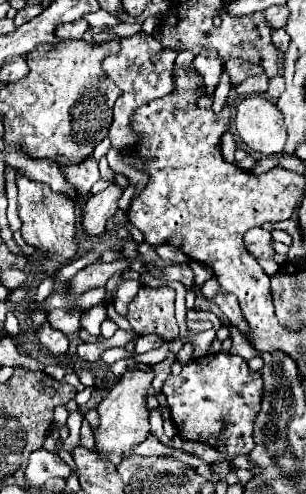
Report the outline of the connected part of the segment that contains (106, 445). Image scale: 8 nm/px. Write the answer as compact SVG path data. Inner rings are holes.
M133 363L127 367L127 371L119 377L119 381L107 391L103 401L97 405L99 411L99 429L95 431L97 449L101 457L107 457L109 453L117 455L129 455L139 443L143 443L149 435L149 409L147 409L147 395L149 387L153 383L153 367L149 363Z

